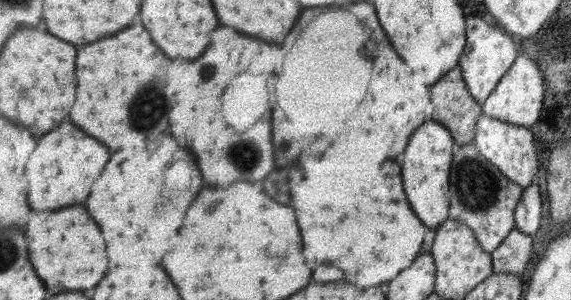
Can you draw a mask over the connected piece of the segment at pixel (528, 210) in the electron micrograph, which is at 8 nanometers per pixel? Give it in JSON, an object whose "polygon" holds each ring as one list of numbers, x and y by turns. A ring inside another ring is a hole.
{"polygon":[[535,181,522,188,513,217,515,229,519,229,529,237,535,235,539,227,539,217,541,217,541,195]]}

